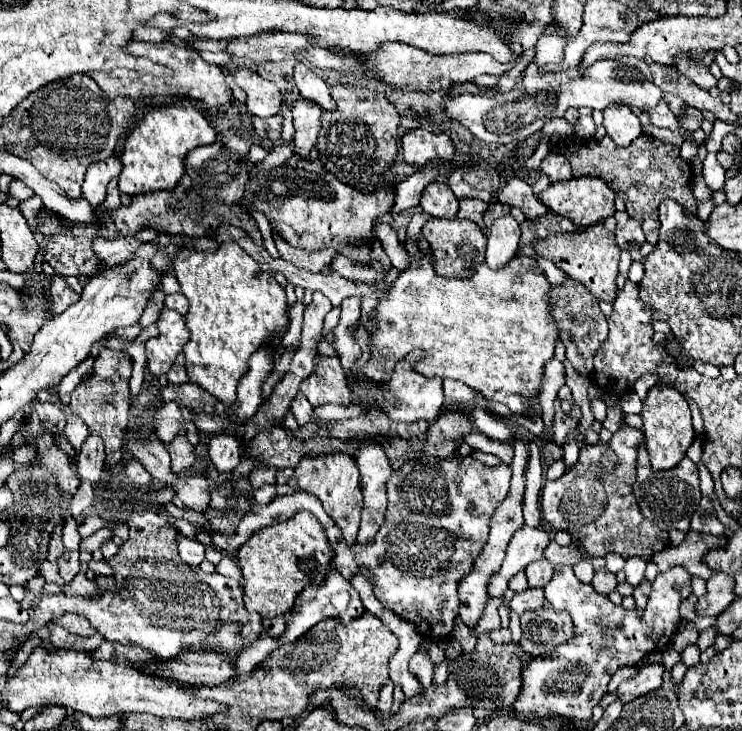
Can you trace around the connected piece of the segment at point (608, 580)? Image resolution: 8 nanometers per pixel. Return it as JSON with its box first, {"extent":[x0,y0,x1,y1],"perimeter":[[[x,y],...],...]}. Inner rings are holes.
{"extent":[591,569,617,595],"perimeter":[[[597,569],[591,585],[595,587],[595,591],[599,591],[599,593],[603,593],[603,595],[609,595],[609,593],[617,587],[615,573],[611,573],[611,571],[607,571],[607,569]]]}

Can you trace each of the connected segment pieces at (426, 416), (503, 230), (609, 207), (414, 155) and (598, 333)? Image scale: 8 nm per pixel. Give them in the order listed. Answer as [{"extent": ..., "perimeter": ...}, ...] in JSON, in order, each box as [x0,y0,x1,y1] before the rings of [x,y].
[{"extent":[375,351,443,423],"perimeter":[[[411,351],[403,361],[399,361],[395,365],[393,377],[391,381],[383,383],[377,391],[375,391],[375,401],[377,405],[393,419],[393,421],[401,421],[401,423],[413,423],[413,421],[435,421],[439,417],[441,405],[443,405],[443,389],[437,377],[425,377],[419,371],[415,371],[415,363],[417,359],[421,359],[425,353],[423,351]]]},{"extent":[485,215,521,269],"perimeter":[[[513,215],[499,217],[491,223],[491,229],[487,233],[487,253],[485,253],[485,263],[491,269],[501,269],[505,267],[517,253],[519,249],[519,239],[521,239],[521,229],[519,223],[515,221]]]},{"extent":[539,177,615,227],"perimeter":[[[577,177],[577,179],[569,179],[567,183],[551,183],[549,189],[545,189],[539,195],[539,201],[551,209],[553,213],[565,215],[567,219],[571,219],[575,223],[575,227],[587,227],[587,225],[595,225],[595,223],[603,223],[607,217],[611,217],[615,213],[615,193],[607,187],[607,183],[599,177]]]},{"extent":[401,129,455,167],"perimeter":[[[411,129],[401,137],[401,143],[403,143],[403,159],[417,167],[423,167],[431,159],[447,161],[455,153],[449,135],[425,129]]]},{"extent":[551,279,607,379],"perimeter":[[[567,279],[563,285],[551,289],[551,303],[555,311],[555,321],[559,323],[561,329],[561,341],[567,347],[567,359],[573,363],[575,371],[591,379],[593,357],[607,339],[607,319],[599,309],[599,301],[581,283]]]}]

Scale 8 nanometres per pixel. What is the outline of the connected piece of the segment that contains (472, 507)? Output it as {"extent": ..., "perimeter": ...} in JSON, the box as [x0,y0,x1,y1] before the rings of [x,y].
{"extent":[211,455,509,641],"perimeter":[[[471,455],[449,459],[411,459],[401,469],[393,471],[387,489],[389,507],[385,523],[367,545],[347,547],[339,535],[339,527],[331,523],[331,517],[323,511],[319,499],[305,491],[275,497],[267,505],[255,505],[253,511],[241,519],[233,537],[215,533],[211,539],[219,551],[235,551],[251,537],[253,531],[263,529],[277,519],[289,519],[299,509],[307,509],[323,525],[335,553],[333,563],[345,579],[351,579],[361,567],[369,567],[375,573],[375,597],[383,603],[383,607],[395,611],[415,627],[427,629],[425,633],[433,641],[445,641],[453,631],[455,617],[459,615],[459,581],[469,575],[475,559],[487,543],[489,519],[503,497],[507,497],[509,479],[509,465],[501,463],[497,467],[487,467]]]}

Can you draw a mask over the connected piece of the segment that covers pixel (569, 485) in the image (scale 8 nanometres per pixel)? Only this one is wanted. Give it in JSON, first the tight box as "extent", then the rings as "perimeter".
{"extent":[543,421,669,559],"perimeter":[[[623,421],[609,443],[599,443],[595,447],[585,445],[579,461],[567,473],[563,473],[563,477],[557,481],[547,481],[543,487],[543,519],[555,529],[569,531],[585,551],[595,551],[595,557],[615,551],[625,559],[633,555],[649,559],[653,553],[665,549],[669,545],[667,531],[661,531],[653,521],[647,521],[639,513],[631,493],[631,485],[635,481],[637,447],[641,441],[643,433]]]}

